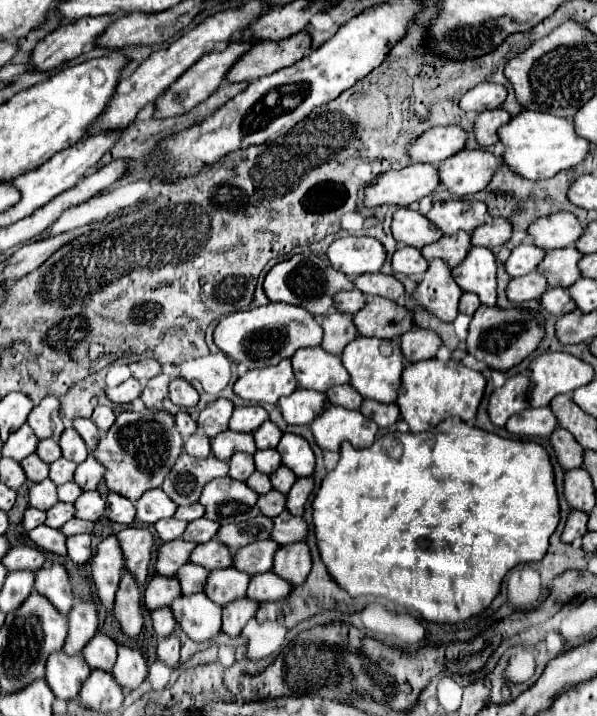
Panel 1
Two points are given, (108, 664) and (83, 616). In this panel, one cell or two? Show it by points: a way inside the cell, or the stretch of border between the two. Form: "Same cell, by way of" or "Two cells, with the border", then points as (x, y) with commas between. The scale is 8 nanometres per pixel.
Two cells, with the border (81, 654), (86, 644), (100, 631)

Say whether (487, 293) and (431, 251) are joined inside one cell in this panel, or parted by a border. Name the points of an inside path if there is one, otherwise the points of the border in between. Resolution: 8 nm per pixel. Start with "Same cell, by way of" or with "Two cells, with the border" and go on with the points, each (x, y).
Two cells, with the border (453, 269), (456, 266), (462, 264), (462, 262), (466, 259), (466, 256), (468, 256), (468, 252), (470, 252), (473, 246)

